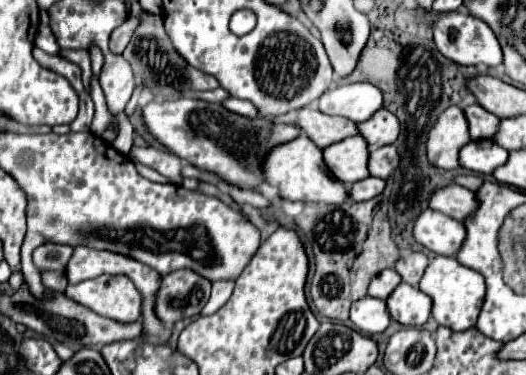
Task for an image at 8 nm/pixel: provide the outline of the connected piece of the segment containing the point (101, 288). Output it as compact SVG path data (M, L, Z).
M101 275L91 281L67 285L65 295L113 321L129 323L141 317L141 293L129 277Z

